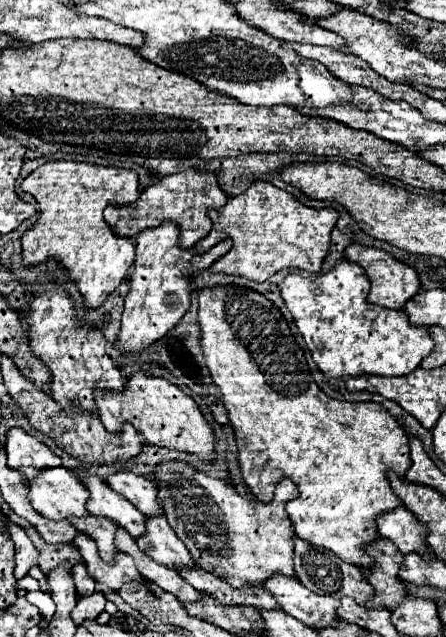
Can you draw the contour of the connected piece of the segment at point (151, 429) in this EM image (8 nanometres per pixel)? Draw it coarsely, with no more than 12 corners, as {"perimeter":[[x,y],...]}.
{"perimeter":[[139,372],[123,394],[97,390],[109,432],[215,460],[197,402]]}

